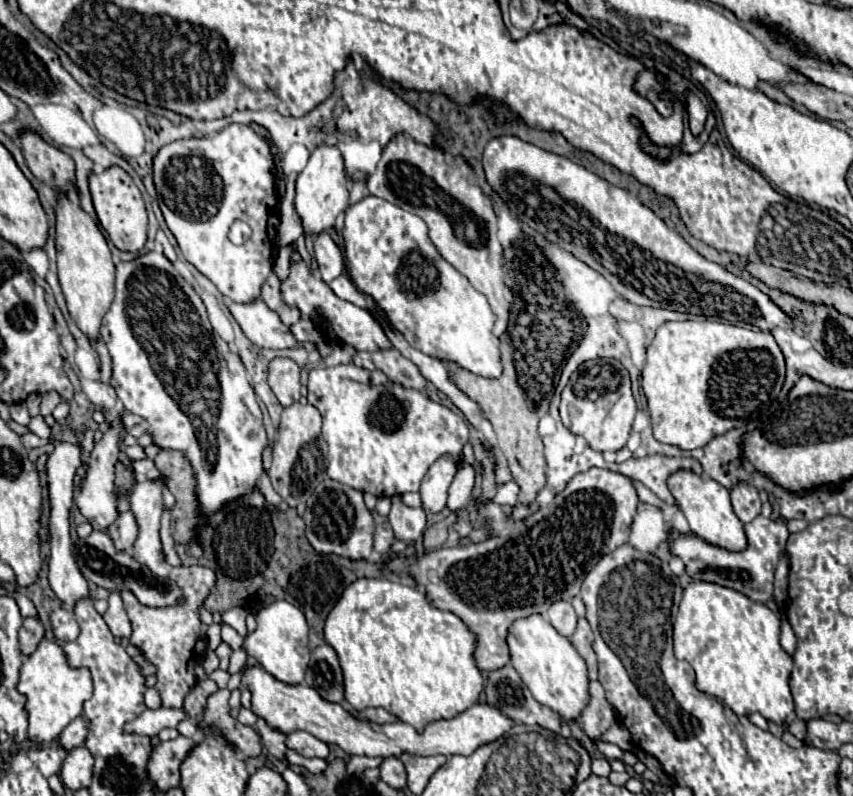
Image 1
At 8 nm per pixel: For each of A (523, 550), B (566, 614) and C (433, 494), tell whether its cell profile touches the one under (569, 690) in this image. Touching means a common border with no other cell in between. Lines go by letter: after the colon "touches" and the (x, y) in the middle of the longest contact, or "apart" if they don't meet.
A: touches (512, 625)
B: touches (555, 628)
C: apart

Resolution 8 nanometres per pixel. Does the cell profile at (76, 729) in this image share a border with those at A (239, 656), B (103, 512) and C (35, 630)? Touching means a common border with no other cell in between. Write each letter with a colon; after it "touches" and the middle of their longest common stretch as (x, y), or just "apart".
A: apart
B: apart
C: apart

